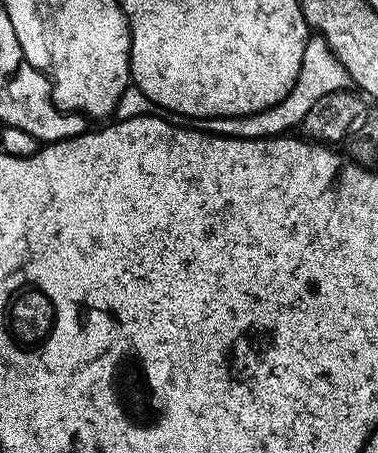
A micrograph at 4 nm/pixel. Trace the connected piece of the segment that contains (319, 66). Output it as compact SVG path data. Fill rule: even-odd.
M311 35L306 39L304 59L300 67L300 75L288 95L280 99L271 109L256 111L252 115L236 115L235 117L200 117L197 118L196 128L202 135L220 135L236 139L260 139L261 137L281 137L297 130L301 126L304 115L324 99L332 91L350 89L352 85L348 71L336 59L336 55L328 47L321 35Z

